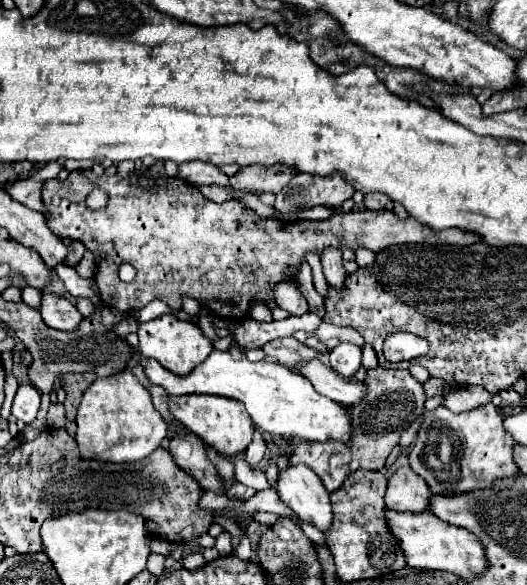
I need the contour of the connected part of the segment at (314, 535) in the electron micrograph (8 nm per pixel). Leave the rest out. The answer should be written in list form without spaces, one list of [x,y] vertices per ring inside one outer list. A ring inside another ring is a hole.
[[[299,522],[299,526],[303,528],[303,532],[305,532],[305,536],[307,536],[309,540],[317,542],[319,546],[327,546],[327,542],[325,542],[325,536],[323,536],[319,530],[315,530],[313,526],[309,526],[309,524],[303,524],[303,522]]]

